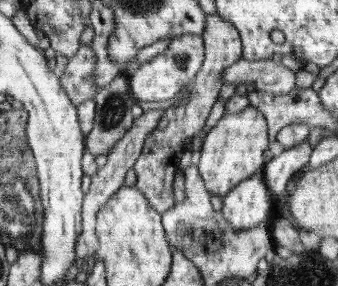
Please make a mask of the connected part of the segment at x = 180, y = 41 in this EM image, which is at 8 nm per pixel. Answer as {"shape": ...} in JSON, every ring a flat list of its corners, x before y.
{"shape":[[183,34,171,39,163,53,135,67,128,76,130,91,137,101,170,101,186,86,191,87,205,59,203,35]]}

